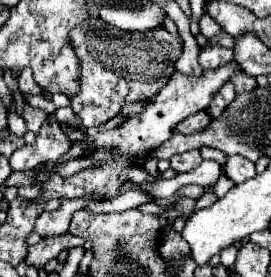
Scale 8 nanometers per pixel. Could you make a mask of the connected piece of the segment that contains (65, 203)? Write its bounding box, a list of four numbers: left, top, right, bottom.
[34,198,90,238]

